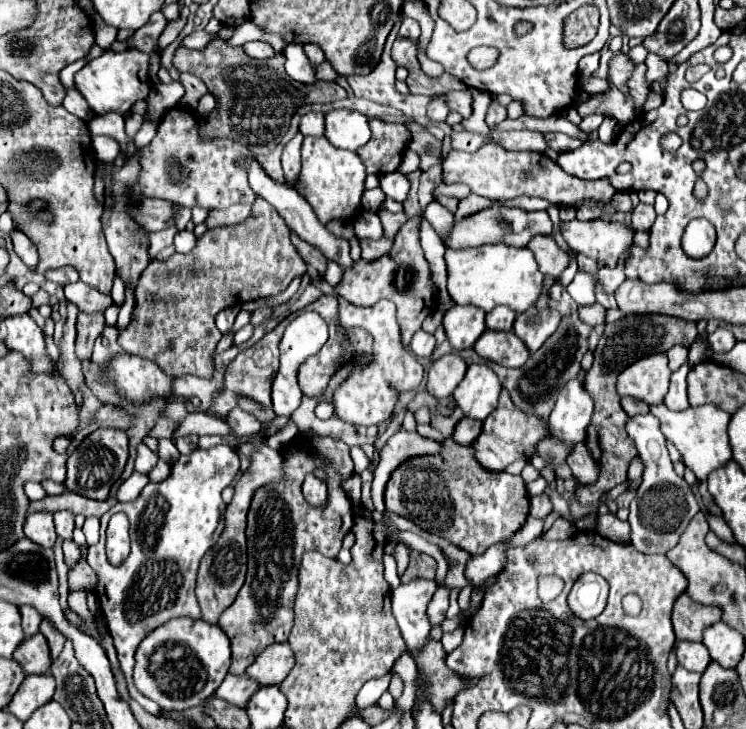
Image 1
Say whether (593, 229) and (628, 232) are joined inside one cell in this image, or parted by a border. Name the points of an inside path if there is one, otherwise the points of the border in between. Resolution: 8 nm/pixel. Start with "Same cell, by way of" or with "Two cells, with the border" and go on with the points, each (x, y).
Same cell, by way of (610, 234)

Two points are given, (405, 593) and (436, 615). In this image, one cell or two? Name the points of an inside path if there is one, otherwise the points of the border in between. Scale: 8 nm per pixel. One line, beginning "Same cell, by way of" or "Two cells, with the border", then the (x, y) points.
Two cells, with the border (431, 628), (430, 621), (427, 617), (427, 607), (429, 606), (430, 600), (433, 598), (433, 595), (436, 593), (436, 590), (439, 587)

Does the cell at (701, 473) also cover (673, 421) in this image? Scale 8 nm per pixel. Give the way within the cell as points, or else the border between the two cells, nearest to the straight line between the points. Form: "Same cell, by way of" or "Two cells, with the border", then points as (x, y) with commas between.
Same cell, by way of (692, 447)

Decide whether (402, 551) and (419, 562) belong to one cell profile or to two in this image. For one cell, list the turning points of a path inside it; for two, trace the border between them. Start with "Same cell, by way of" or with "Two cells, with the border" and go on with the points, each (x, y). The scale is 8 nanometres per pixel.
Two cells, with the border (399, 575), (402, 575), (406, 571), (406, 568), (408, 567), (411, 549)

